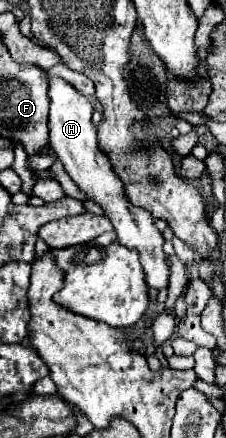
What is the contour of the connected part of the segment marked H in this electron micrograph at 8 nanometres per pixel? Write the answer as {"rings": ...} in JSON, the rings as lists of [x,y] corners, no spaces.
{"rings":[[[48,76],[48,98],[50,98],[50,148],[52,152],[58,154],[60,162],[64,164],[64,170],[78,184],[78,188],[106,210],[106,216],[110,218],[118,234],[118,242],[130,250],[138,250],[148,286],[156,290],[166,288],[168,278],[170,278],[170,268],[166,264],[166,254],[162,250],[164,238],[160,230],[154,226],[154,220],[148,214],[148,210],[136,208],[130,202],[126,202],[124,184],[120,184],[120,178],[116,178],[106,154],[102,154],[98,148],[96,126],[92,124],[92,102],[86,96],[82,96],[72,84],[68,84],[66,80],[58,76]]]}

